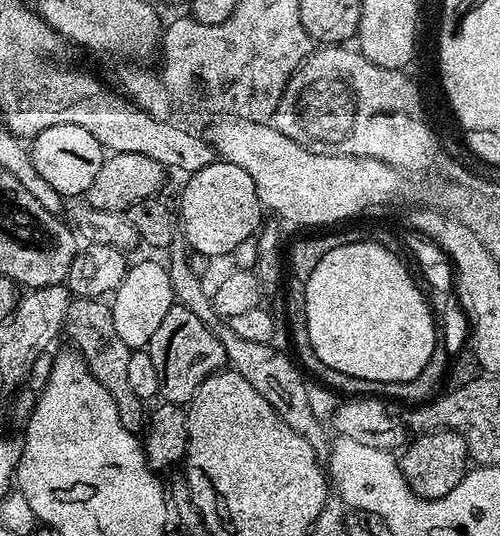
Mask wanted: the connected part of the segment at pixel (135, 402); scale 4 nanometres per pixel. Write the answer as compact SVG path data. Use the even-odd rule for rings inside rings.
M74 297L67 308L65 325L63 327L64 337L69 337L78 354L87 364L87 368L111 392L115 404L119 408L119 420L123 420L123 428L131 433L140 435L147 425L147 406L135 392L127 385L127 360L131 349L123 344L114 327L110 303L100 298L78 298Z

